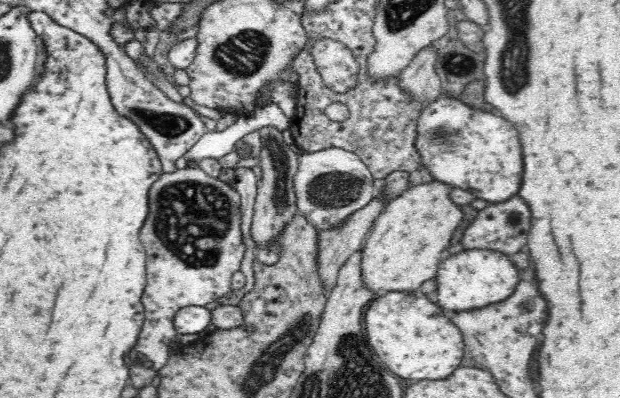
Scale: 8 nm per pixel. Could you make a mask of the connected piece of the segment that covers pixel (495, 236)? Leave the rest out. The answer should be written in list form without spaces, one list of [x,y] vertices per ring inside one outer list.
[[[511,197],[503,202],[491,204],[477,213],[473,223],[465,229],[460,241],[465,250],[491,250],[507,256],[525,250],[531,228],[529,207],[521,197]]]

